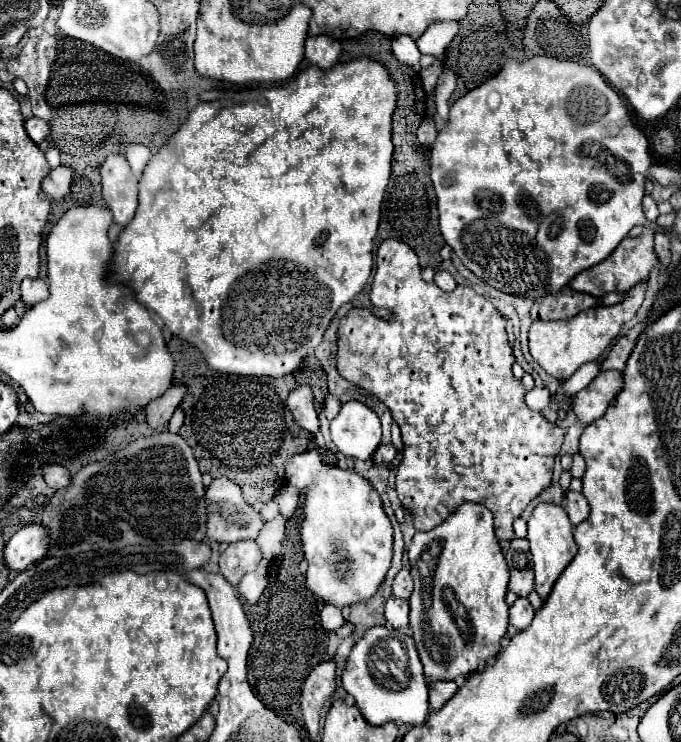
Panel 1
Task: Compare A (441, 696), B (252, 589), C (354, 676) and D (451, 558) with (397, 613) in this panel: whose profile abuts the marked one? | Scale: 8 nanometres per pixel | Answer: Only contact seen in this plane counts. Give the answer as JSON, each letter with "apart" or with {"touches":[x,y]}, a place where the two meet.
{"A":"apart","B":"apart","C":{"touches":[392,627]},"D":{"touches":[409,612]}}

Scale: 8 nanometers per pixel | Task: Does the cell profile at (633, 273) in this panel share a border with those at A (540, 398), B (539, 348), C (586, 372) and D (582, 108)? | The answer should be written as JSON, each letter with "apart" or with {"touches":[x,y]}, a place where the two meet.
{"A":"apart","B":{"touches":[636,284]},"C":"apart","D":{"touches":[598,262]}}

